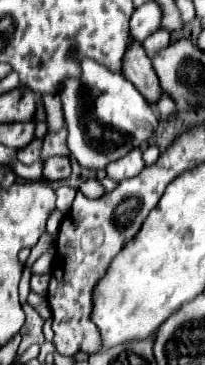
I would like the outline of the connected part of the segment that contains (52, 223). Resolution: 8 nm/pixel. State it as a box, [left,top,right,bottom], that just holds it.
[46,209,64,236]

